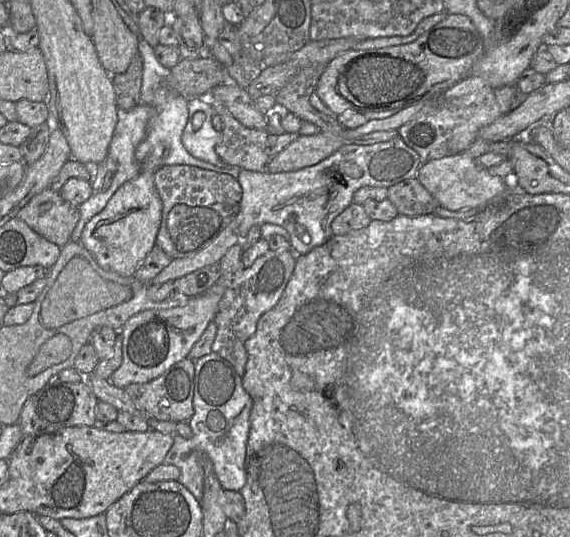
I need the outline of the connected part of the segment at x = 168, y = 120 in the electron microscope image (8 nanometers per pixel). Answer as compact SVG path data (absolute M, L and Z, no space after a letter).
M139 37L139 54L142 59L142 84L140 90L140 104L152 108L153 115L146 126L146 137L137 146L135 156L138 162L146 159L153 148L162 143L168 149L168 154L163 160L163 166L189 165L221 174L229 174L237 178L240 171L236 169L221 168L209 162L192 156L181 141L184 128L188 120L188 99L171 90L166 81L170 74L170 68L164 67L157 59L154 48L142 37Z

